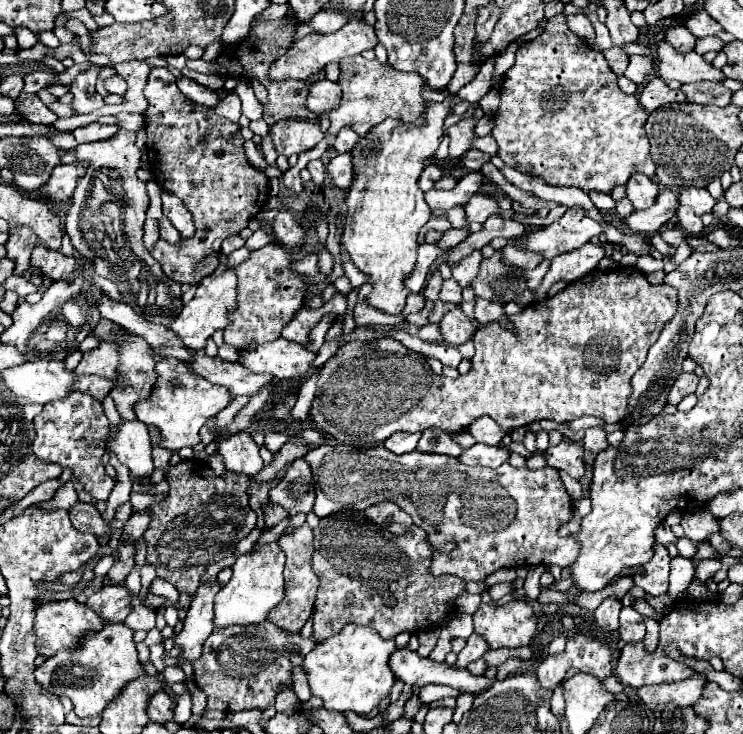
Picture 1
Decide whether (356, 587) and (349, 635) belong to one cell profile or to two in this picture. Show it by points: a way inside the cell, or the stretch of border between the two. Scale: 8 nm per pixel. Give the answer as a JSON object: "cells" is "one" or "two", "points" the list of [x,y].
{"cells":"two","points":[[319,642],[327,640],[330,636],[335,636],[346,624],[351,623],[374,628],[382,638],[394,638]]}

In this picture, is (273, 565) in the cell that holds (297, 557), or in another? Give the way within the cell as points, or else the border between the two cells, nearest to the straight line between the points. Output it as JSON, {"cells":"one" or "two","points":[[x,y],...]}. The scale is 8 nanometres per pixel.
{"cells":"two","points":[[267,621],[268,614],[276,606],[279,606],[280,602],[284,601],[287,592],[283,575],[287,558],[285,552],[280,548],[279,539]]}

